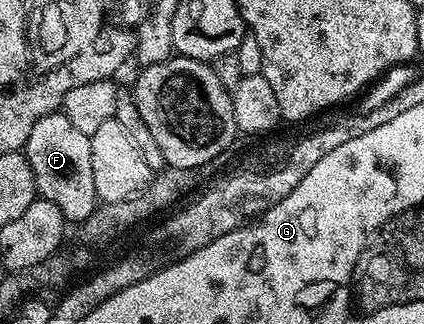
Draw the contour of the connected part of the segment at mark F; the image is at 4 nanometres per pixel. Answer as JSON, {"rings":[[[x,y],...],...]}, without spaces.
{"rings":[[[57,110],[34,122],[34,130],[30,130],[30,138],[24,143],[22,151],[30,162],[37,193],[43,199],[54,202],[65,221],[88,221],[98,206],[89,136],[82,134],[62,111]]]}

